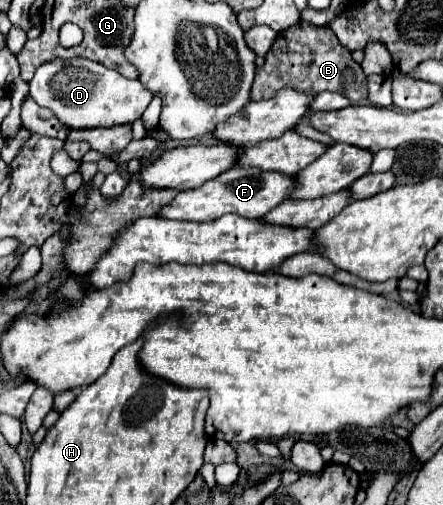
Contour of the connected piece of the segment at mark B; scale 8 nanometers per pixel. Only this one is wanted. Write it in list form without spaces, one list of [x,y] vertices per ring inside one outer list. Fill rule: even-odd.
[[[299,21],[277,35],[273,47],[265,55],[265,65],[257,69],[253,79],[251,101],[273,99],[273,95],[285,87],[305,91],[307,95],[333,91],[345,95],[351,103],[365,103],[367,99],[365,75],[361,65],[353,61],[351,51],[341,47],[337,35],[333,35],[329,27],[317,27],[307,21]]]

